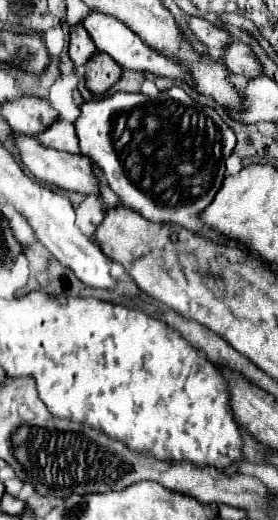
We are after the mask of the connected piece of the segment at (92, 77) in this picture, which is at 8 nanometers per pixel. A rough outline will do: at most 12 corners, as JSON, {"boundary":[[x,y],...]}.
{"boundary":[[96,52],[86,62],[86,88],[106,94],[122,68]]}

